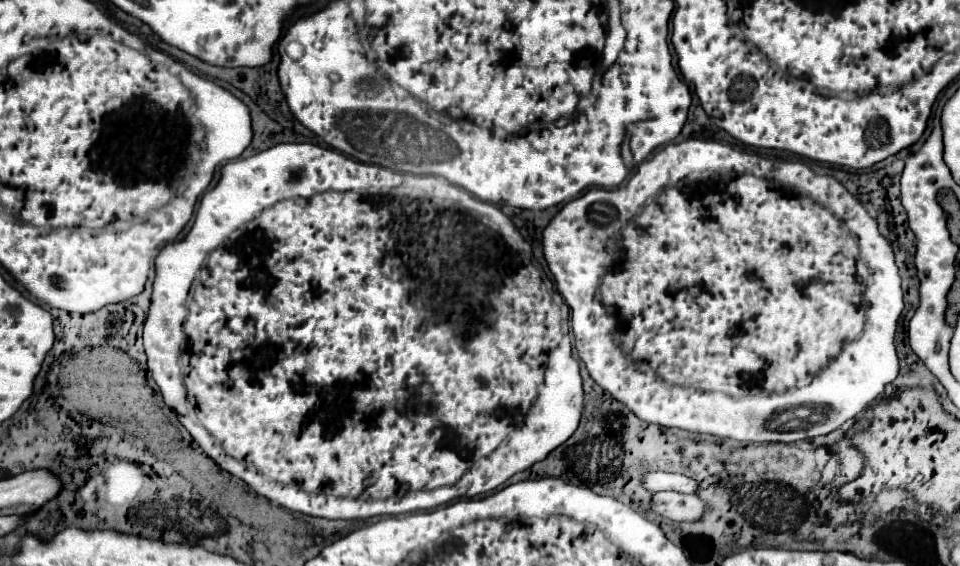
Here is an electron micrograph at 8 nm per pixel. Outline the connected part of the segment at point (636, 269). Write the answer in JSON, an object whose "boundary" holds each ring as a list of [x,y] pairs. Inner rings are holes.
{"boundary":[[[689,138],[689,140],[679,142],[679,144],[667,144],[651,160],[645,160],[639,166],[637,174],[629,180],[629,184],[625,184],[617,190],[593,188],[593,190],[585,192],[581,198],[563,206],[563,210],[543,230],[543,252],[545,252],[545,260],[549,264],[551,274],[555,276],[557,290],[563,296],[563,300],[567,302],[567,306],[571,308],[571,328],[575,334],[575,348],[577,348],[579,358],[585,362],[591,378],[603,390],[607,390],[615,400],[621,400],[633,414],[637,414],[645,422],[659,424],[659,426],[683,428],[683,430],[691,430],[691,432],[707,432],[713,436],[733,436],[733,432],[737,432],[737,436],[743,442],[797,442],[797,440],[815,438],[815,436],[823,436],[823,434],[837,430],[845,420],[853,418],[865,406],[869,406],[877,398],[877,394],[881,394],[885,390],[885,386],[889,382],[893,382],[899,374],[899,360],[897,360],[893,340],[895,340],[897,320],[899,320],[901,310],[903,310],[903,292],[901,292],[899,270],[897,270],[895,260],[893,260],[893,248],[879,234],[877,222],[839,184],[839,181],[832,176],[817,175],[807,163],[799,159],[788,162],[767,160],[767,158],[761,158],[757,154],[749,154],[749,152],[731,148],[731,146],[721,144],[721,142],[709,142],[709,140],[699,140],[699,138]],[[649,198],[655,198],[655,200],[645,206],[645,202]],[[607,242],[615,242],[615,254],[619,254],[617,262],[615,262],[615,256],[609,254]],[[665,268],[673,268],[673,272],[677,272],[677,276],[665,276],[665,302],[663,302],[663,298],[657,298],[655,284],[647,282],[647,280],[649,280],[649,276],[653,276],[653,272],[665,272]],[[707,268],[713,268],[713,270],[709,270],[711,272],[709,274],[709,288],[705,286]],[[709,304],[717,306],[717,312],[715,312],[715,308],[713,310],[699,308],[699,306],[709,306]],[[803,308],[809,308],[807,318],[803,318]],[[853,336],[859,336],[859,338],[855,342],[851,342]],[[641,352],[653,354],[653,368],[657,368],[657,370],[649,368],[649,364],[641,364],[641,360],[645,360],[645,356],[641,356]],[[799,406],[809,408],[811,414],[791,414]]]}

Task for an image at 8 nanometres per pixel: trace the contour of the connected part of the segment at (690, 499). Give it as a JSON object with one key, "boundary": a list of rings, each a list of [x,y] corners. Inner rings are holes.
{"boundary":[[[655,492],[651,496],[651,510],[675,522],[691,522],[703,514],[705,504],[695,494],[681,492]]]}

